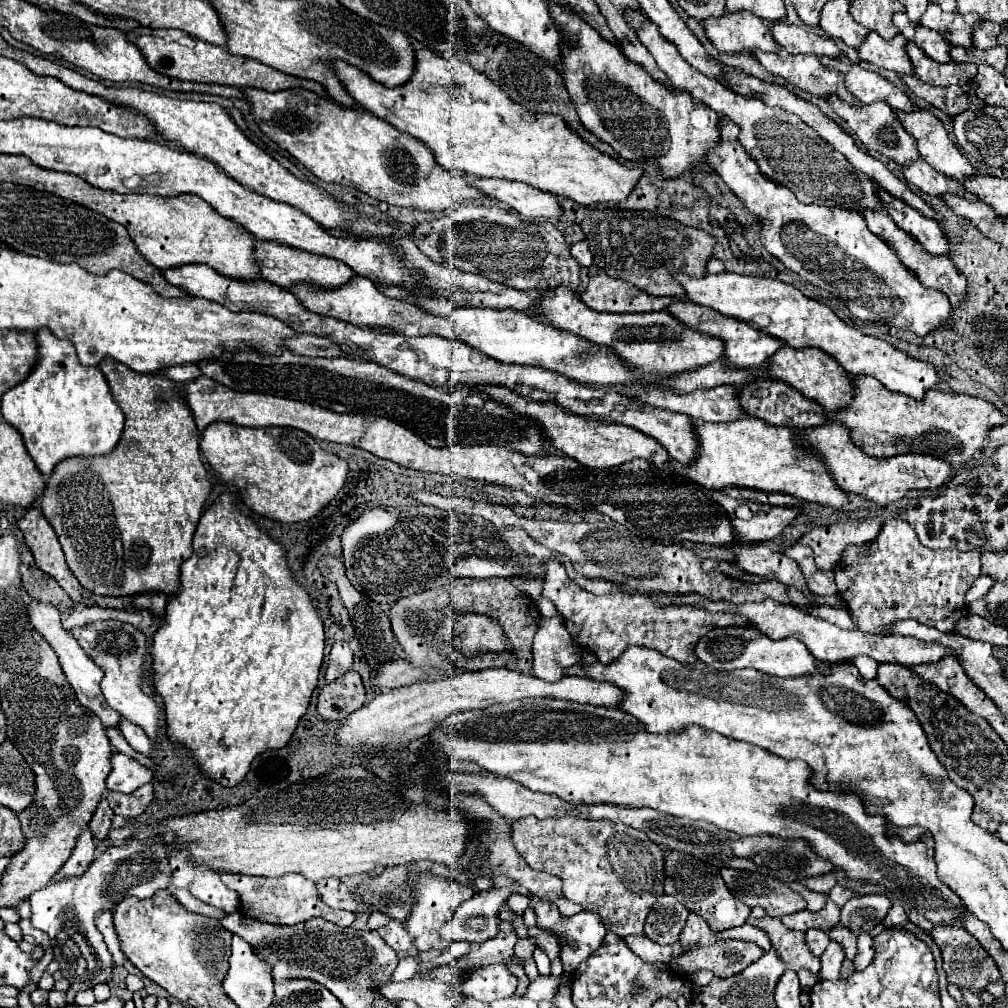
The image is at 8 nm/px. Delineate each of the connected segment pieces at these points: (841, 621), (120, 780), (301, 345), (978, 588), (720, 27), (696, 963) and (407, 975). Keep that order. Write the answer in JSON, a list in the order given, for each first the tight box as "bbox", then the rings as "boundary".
[{"bbox":[804,607,856,629],"boundary":[[[804,607],[804,611],[812,613],[814,617],[822,617],[842,629],[856,629],[856,625],[852,625],[852,619],[848,617],[848,611],[842,607]]]},{"bbox":[108,753,152,793],"boundary":[[[112,753],[112,773],[108,775],[108,789],[120,793],[132,793],[140,785],[150,783],[152,769],[140,765],[136,759],[124,753]]]},{"bbox":[288,333,342,357],"boundary":[[[304,333],[288,339],[288,347],[292,353],[308,355],[308,357],[340,357],[342,355],[338,345],[328,341],[326,337],[314,337]]]},{"bbox":[966,575,996,603],"boundary":[[[980,575],[980,577],[974,581],[974,585],[968,589],[968,593],[966,593],[966,601],[968,601],[968,603],[972,603],[972,601],[976,601],[976,599],[984,597],[984,595],[990,591],[990,587],[992,587],[994,583],[996,583],[994,579]]]},{"bbox":[704,13,782,55],"boundary":[[[726,13],[716,21],[704,21],[704,29],[714,47],[722,53],[740,55],[754,51],[782,51],[766,23],[752,17],[752,13]]]},{"bbox":[670,939,764,977],"boundary":[[[720,939],[714,945],[698,947],[692,951],[684,951],[676,959],[670,961],[670,969],[674,973],[690,973],[692,969],[708,969],[714,977],[732,977],[742,973],[748,965],[758,961],[764,955],[756,943],[742,939]]]},{"bbox":[392,957,418,981],"boundary":[[[408,957],[408,959],[402,959],[396,967],[396,971],[392,973],[392,981],[408,981],[414,977],[414,973],[418,971],[418,961],[414,957]]]}]

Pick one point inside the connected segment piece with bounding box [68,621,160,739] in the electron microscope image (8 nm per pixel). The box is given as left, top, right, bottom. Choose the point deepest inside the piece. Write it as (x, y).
(118, 649)

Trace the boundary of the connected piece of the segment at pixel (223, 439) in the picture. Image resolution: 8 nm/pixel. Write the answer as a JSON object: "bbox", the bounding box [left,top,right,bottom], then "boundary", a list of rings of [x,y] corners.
{"bbox":[200,421,348,523],"boundary":[[[218,421],[204,429],[200,451],[218,479],[236,489],[248,509],[282,523],[306,521],[318,515],[336,497],[348,475],[344,459],[320,449],[308,433],[288,427],[240,427]]]}

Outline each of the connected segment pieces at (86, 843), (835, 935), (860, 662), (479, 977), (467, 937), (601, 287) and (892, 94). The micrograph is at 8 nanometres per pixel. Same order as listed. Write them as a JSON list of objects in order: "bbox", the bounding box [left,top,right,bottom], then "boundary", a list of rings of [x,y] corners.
[{"bbox":[54,829,96,881],"boundary":[[[84,829],[84,833],[76,841],[76,849],[72,851],[70,859],[62,865],[62,869],[54,875],[54,881],[84,875],[88,871],[92,859],[94,859],[94,849],[96,849],[96,841],[94,841],[90,829]]]},{"bbox":[830,923,856,961],"boundary":[[[838,923],[836,927],[830,929],[830,939],[842,943],[842,947],[846,951],[846,959],[852,961],[856,957],[856,933],[854,931],[850,931],[850,929],[846,929],[844,925]]]},{"bbox":[856,655,878,681],"boundary":[[[858,655],[858,657],[856,657],[856,667],[858,667],[858,671],[860,671],[860,675],[862,675],[864,681],[876,679],[878,663],[876,663],[874,659],[870,659],[870,657],[866,657],[866,655]]]},{"bbox":[462,965,518,1003],"boundary":[[[490,965],[472,971],[464,983],[462,993],[472,995],[478,1001],[492,1003],[496,999],[512,997],[516,993],[518,979],[504,965]]]},{"bbox":[440,889,512,943],"boundary":[[[512,889],[478,891],[466,901],[454,915],[454,919],[440,931],[448,941],[472,941],[482,943],[498,933],[498,909],[504,899],[512,895]]]},{"bbox":[580,273,670,313],"boundary":[[[596,273],[580,299],[594,311],[606,313],[644,313],[662,311],[670,305],[670,297],[648,295],[628,281],[612,279],[606,273]]]},{"bbox":[820,57,914,111],"boundary":[[[820,57],[824,67],[832,67],[838,69],[840,73],[844,73],[844,81],[846,81],[846,89],[864,105],[870,105],[874,101],[884,101],[888,103],[894,111],[914,111],[914,105],[910,101],[910,97],[896,87],[894,83],[886,81],[884,77],[880,77],[878,73],[866,71],[856,63],[844,63],[840,59],[832,59],[832,57]]]}]

